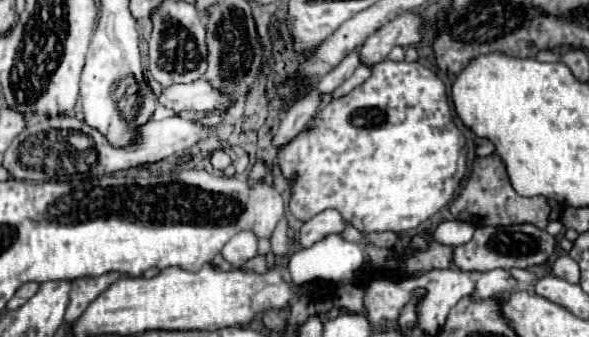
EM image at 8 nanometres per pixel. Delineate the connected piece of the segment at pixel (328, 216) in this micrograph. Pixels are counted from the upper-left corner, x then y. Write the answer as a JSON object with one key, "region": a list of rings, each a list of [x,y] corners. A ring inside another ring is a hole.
{"region":[[[323,211],[319,215],[315,215],[311,221],[303,223],[301,233],[299,233],[299,243],[301,247],[311,247],[317,241],[325,239],[327,235],[333,233],[343,233],[343,229],[347,227],[347,221],[341,217],[339,211]]]}

